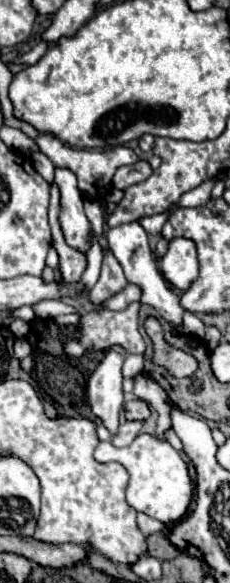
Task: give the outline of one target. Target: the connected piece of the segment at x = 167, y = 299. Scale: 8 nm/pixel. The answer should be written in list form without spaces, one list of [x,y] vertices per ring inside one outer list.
[[[125,223],[113,229],[107,229],[107,239],[109,239],[109,249],[115,255],[115,259],[119,261],[119,265],[125,271],[125,277],[129,283],[137,285],[141,289],[141,303],[143,305],[151,305],[153,309],[157,309],[161,313],[161,317],[165,317],[167,321],[181,325],[183,321],[183,309],[179,305],[179,295],[173,293],[165,279],[161,277],[159,269],[157,269],[157,261],[153,259],[153,251],[147,243],[147,233],[139,223]]]

